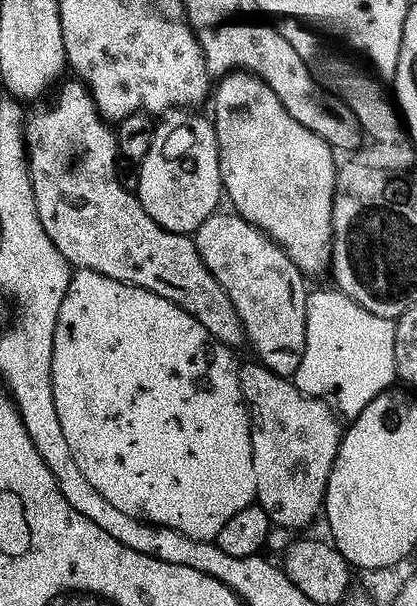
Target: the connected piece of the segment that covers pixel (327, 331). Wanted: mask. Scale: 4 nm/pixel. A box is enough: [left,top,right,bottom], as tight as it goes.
[297,287,397,419]

